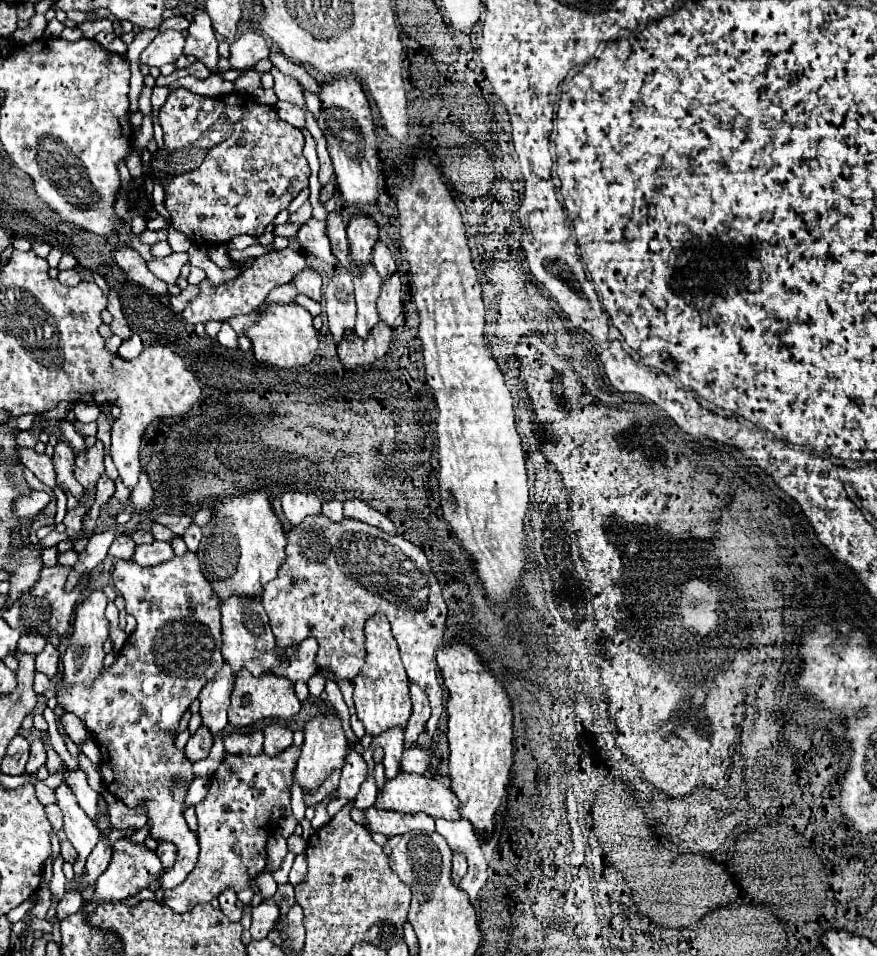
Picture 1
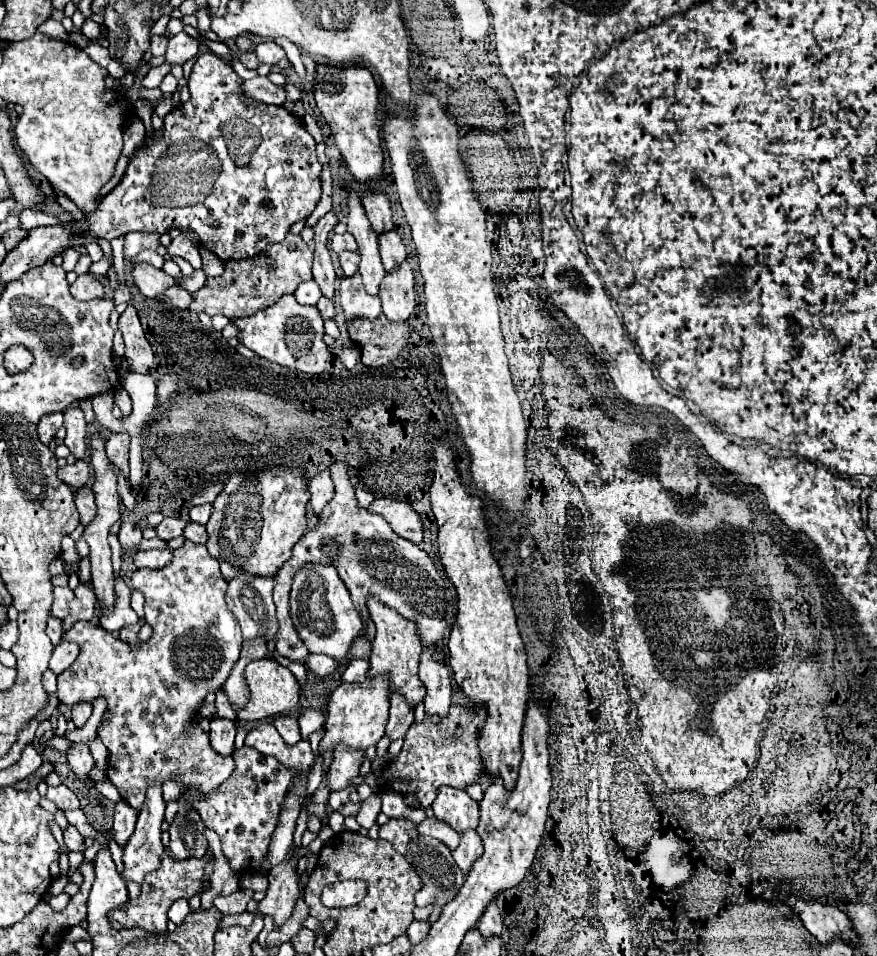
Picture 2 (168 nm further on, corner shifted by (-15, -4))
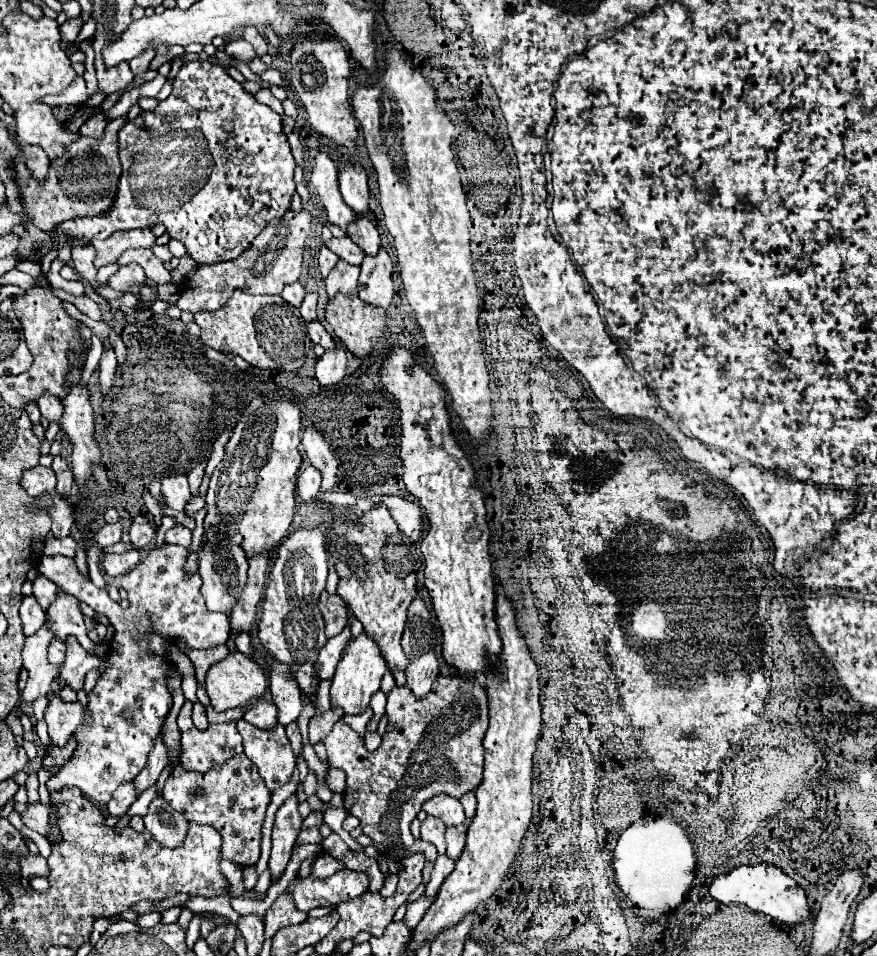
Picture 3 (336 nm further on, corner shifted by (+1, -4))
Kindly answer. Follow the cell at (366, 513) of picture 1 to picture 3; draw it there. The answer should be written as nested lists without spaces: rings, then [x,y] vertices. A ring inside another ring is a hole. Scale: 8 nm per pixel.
[[[380,496],[382,506],[390,510],[390,516],[396,518],[398,528],[412,540],[416,542],[422,532],[422,512],[416,510],[416,504],[402,498],[402,496]]]

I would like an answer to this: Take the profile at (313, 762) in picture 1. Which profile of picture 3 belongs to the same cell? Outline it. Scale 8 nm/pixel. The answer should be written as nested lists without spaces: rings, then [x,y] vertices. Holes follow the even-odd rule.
[[[362,632],[356,640],[352,640],[346,646],[342,660],[336,666],[332,686],[330,686],[332,708],[342,708],[344,714],[362,714],[370,706],[372,696],[380,690],[380,680],[386,670],[388,666],[384,658],[380,658],[380,650],[376,650],[376,644]]]

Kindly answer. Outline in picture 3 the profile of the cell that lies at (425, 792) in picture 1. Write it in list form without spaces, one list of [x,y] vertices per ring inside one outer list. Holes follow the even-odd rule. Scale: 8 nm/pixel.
[[[438,794],[430,800],[426,800],[422,810],[426,810],[426,814],[430,814],[430,816],[440,818],[446,826],[460,826],[466,822],[464,808],[462,808],[460,800],[448,796],[448,794]]]

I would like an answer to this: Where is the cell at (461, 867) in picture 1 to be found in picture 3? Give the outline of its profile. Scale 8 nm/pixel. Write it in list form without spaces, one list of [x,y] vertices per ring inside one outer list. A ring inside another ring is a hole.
[[[468,822],[464,826],[456,826],[456,828],[446,828],[446,844],[448,844],[448,850],[446,850],[446,856],[450,860],[456,860],[460,858],[462,854],[462,848],[464,848],[464,830],[466,830]]]

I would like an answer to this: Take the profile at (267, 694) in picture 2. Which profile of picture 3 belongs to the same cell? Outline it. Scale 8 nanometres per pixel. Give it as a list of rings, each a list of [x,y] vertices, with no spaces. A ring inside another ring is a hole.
[[[236,652],[236,654],[228,654],[222,662],[214,664],[208,670],[206,692],[208,692],[212,708],[216,712],[226,712],[230,708],[248,708],[250,704],[254,704],[256,700],[260,700],[264,696],[266,680],[268,680],[266,672],[256,660],[244,656],[242,652]]]

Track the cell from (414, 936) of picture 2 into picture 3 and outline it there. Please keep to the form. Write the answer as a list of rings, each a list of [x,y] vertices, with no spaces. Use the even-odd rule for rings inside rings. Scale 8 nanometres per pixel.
[[[418,898],[416,902],[408,902],[408,910],[404,916],[404,924],[406,926],[416,926],[416,922],[420,922],[420,914],[424,914],[424,910],[428,910],[428,902],[432,902],[432,898]]]

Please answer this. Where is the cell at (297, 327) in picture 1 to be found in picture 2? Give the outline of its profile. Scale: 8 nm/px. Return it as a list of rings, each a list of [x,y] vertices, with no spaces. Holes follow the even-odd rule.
[[[292,294],[276,300],[272,306],[244,318],[234,318],[232,324],[238,328],[238,340],[260,358],[276,362],[286,368],[300,370],[304,374],[322,374],[326,364],[332,360],[328,346],[324,344],[324,320],[316,306],[302,306]]]

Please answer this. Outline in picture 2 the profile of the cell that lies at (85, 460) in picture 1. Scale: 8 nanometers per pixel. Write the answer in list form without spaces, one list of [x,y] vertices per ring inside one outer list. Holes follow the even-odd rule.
[[[78,460],[76,464],[66,464],[64,468],[58,468],[58,478],[72,488],[82,488],[90,482],[90,466],[84,460]]]

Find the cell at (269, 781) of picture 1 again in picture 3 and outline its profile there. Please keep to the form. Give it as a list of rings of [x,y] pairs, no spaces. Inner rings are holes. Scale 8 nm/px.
[[[238,754],[230,762],[214,766],[208,772],[190,772],[176,766],[162,790],[162,798],[176,808],[188,822],[208,824],[222,836],[222,858],[238,866],[252,866],[260,858],[260,828],[270,804],[270,790],[264,786],[256,766],[248,762],[246,754]]]

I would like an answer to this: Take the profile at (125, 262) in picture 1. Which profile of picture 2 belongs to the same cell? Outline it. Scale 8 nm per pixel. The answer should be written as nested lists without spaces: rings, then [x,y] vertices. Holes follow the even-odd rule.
[[[136,264],[132,270],[134,284],[146,298],[156,298],[166,288],[174,286],[174,278],[168,276],[164,270],[158,270],[150,264]]]

